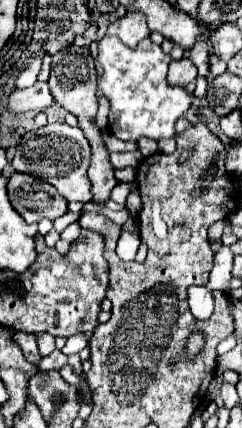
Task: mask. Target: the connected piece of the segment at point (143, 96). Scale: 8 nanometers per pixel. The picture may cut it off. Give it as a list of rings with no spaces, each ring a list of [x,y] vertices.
[[[103,37],[99,41],[99,61],[103,65],[99,89],[111,103],[111,133],[121,141],[137,141],[139,137],[159,141],[175,137],[175,123],[191,107],[193,95],[183,85],[173,87],[167,83],[167,65],[171,57],[151,39],[143,39],[135,49],[131,49],[123,45],[121,39]]]

